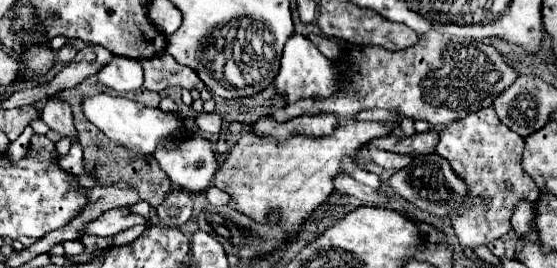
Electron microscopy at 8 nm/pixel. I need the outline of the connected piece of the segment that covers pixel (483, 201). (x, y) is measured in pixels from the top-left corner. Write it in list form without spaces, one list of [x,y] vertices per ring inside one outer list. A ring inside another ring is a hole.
[[[493,107],[453,121],[439,133],[439,145],[435,153],[449,161],[451,169],[467,183],[467,193],[471,195],[471,201],[467,201],[467,209],[463,213],[449,215],[455,235],[463,247],[487,245],[503,237],[511,231],[509,219],[515,203],[521,199],[535,201],[539,197],[539,187],[521,167],[523,147],[525,141],[499,121]]]

